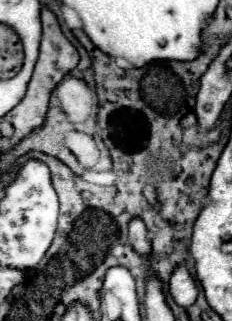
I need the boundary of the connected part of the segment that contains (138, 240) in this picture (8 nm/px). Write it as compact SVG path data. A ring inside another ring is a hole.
M132 217L128 223L128 241L132 245L132 249L140 255L140 257L148 257L152 247L150 247L150 237L148 237L148 229L144 225L144 221L140 217Z

